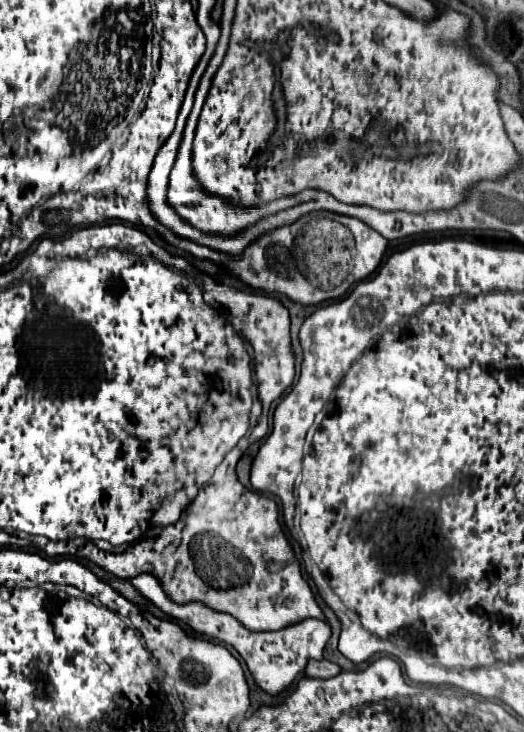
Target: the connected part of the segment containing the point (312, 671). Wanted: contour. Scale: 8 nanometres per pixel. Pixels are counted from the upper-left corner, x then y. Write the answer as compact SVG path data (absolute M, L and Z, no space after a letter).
M311 659L307 663L307 669L305 669L307 677L319 677L319 679L329 679L329 677L335 677L339 673L341 673L341 667L331 663L331 661L325 661L325 659L321 659L321 661Z

